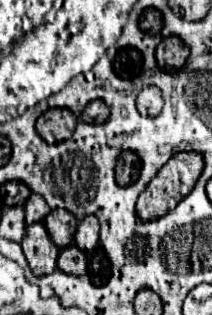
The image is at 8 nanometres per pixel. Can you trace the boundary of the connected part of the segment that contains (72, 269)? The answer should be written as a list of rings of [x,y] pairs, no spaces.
[[[71,245],[71,247],[61,249],[57,267],[69,275],[85,275],[87,273],[87,257],[83,251],[79,251],[79,247]]]

